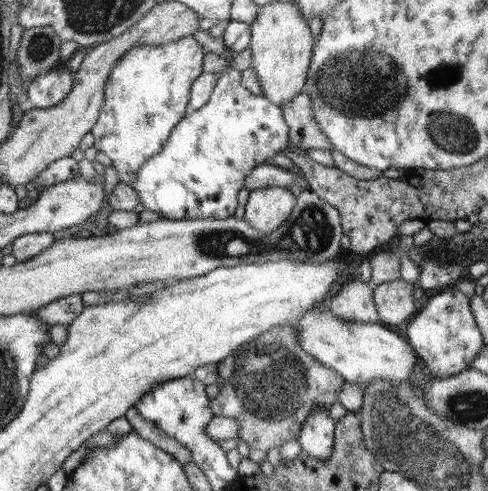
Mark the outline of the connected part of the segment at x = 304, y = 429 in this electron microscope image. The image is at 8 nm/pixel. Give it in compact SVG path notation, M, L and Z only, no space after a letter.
M312 410L301 425L298 443L314 461L325 462L333 452L335 421L324 410Z

